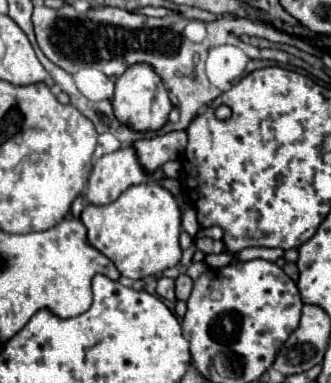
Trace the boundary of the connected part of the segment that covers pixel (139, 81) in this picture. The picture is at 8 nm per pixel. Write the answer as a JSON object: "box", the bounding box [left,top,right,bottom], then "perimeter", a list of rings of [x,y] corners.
{"box":[112,63,172,131],"perimeter":[[[148,63],[130,65],[116,79],[116,89],[114,89],[112,105],[114,105],[116,119],[120,123],[136,129],[136,131],[156,131],[156,129],[160,129],[166,123],[168,113],[172,109],[172,103],[168,99],[168,91],[166,91],[162,79],[156,75],[156,71]]]}

